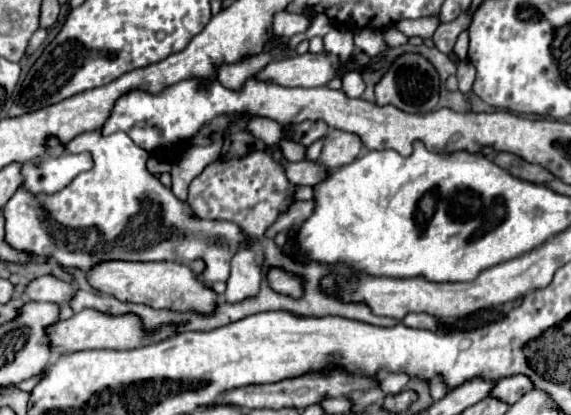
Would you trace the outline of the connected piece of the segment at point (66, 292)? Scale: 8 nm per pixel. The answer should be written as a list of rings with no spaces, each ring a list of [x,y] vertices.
[[[51,274],[47,276],[39,276],[35,280],[31,280],[25,288],[25,296],[29,300],[37,300],[37,302],[57,302],[63,304],[71,298],[73,294],[73,286],[69,282],[63,282]]]

